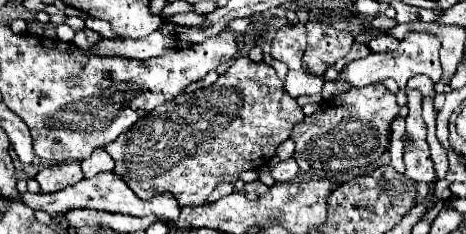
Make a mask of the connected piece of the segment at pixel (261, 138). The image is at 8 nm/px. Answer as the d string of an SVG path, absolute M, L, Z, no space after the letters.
M236 58L236 60L232 62L232 66L230 66L224 74L220 74L220 84L214 84L214 86L210 86L210 88L196 90L194 94L192 94L192 92L184 92L184 94L182 94L182 102L180 102L180 100L168 102L168 114L152 114L152 112L146 114L146 116L140 118L132 128L128 128L124 134L120 134L114 142L110 142L108 146L104 146L104 150L106 150L106 152L114 158L114 162L116 162L114 174L120 174L120 178L132 188L132 192L134 192L138 198L148 200L148 198L152 198L154 194L172 192L172 194L180 200L180 206L200 206L200 204L206 204L210 192L216 188L218 182L224 180L224 182L232 182L232 184L234 184L234 182L238 180L238 174L240 174L242 170L258 170L258 168L262 168L264 164L268 164L268 162L274 158L276 148L278 148L284 140L288 140L288 136L290 136L290 132L292 132L292 126L294 126L296 122L300 122L302 118L304 118L302 108L298 106L298 102L296 102L290 94L284 92L280 78L276 76L276 70L274 70L270 64L266 64L266 62L252 62L250 58Z

